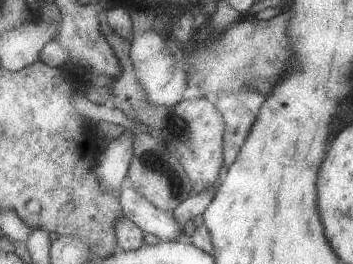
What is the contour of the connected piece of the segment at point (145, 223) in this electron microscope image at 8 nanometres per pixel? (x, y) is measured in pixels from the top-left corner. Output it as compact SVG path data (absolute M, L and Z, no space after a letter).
M132 185L119 190L118 198L122 214L134 225L137 225L144 234L158 236L161 241L183 240L182 226L177 224L171 212L159 210L153 206Z

